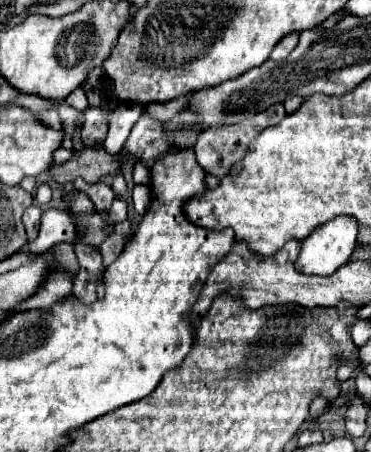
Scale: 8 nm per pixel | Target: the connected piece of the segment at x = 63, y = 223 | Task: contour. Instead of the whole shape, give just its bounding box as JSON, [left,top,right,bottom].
[27,208,75,254]

